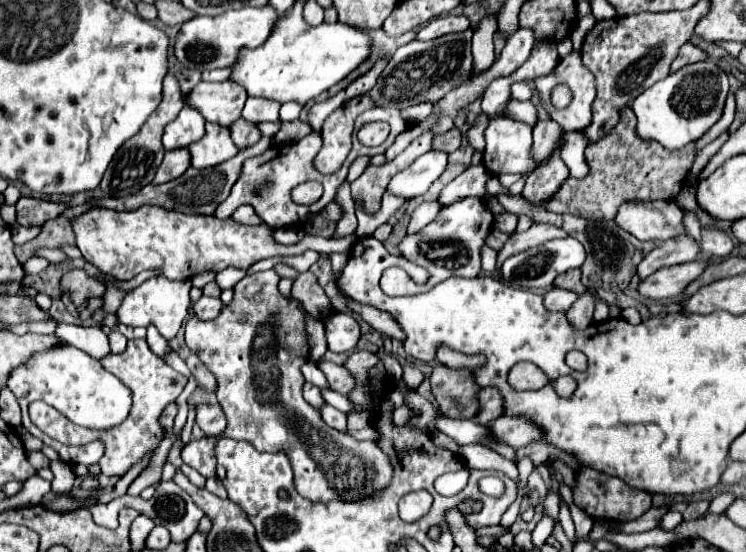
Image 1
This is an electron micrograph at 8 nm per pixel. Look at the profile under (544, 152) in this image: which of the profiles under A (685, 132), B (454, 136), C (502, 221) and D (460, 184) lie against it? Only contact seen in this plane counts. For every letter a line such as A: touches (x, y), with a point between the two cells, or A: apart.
A: apart
B: apart
C: apart
D: apart

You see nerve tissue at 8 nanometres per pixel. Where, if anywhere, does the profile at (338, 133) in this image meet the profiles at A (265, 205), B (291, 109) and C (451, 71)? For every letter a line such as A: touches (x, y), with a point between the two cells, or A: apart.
A: touches (348, 154)
B: apart
C: touches (371, 100)

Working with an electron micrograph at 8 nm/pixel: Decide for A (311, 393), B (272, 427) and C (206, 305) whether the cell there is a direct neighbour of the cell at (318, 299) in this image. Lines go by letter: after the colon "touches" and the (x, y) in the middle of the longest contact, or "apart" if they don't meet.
A: apart
B: touches (300, 302)
C: apart

